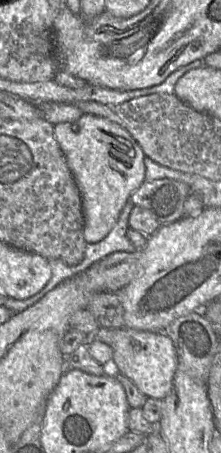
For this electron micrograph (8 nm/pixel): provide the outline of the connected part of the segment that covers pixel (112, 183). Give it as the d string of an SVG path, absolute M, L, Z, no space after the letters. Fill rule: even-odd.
M90 114L75 122L54 125L54 134L78 187L87 244L104 239L116 224L126 202L145 181L145 154L132 135L119 124Z

